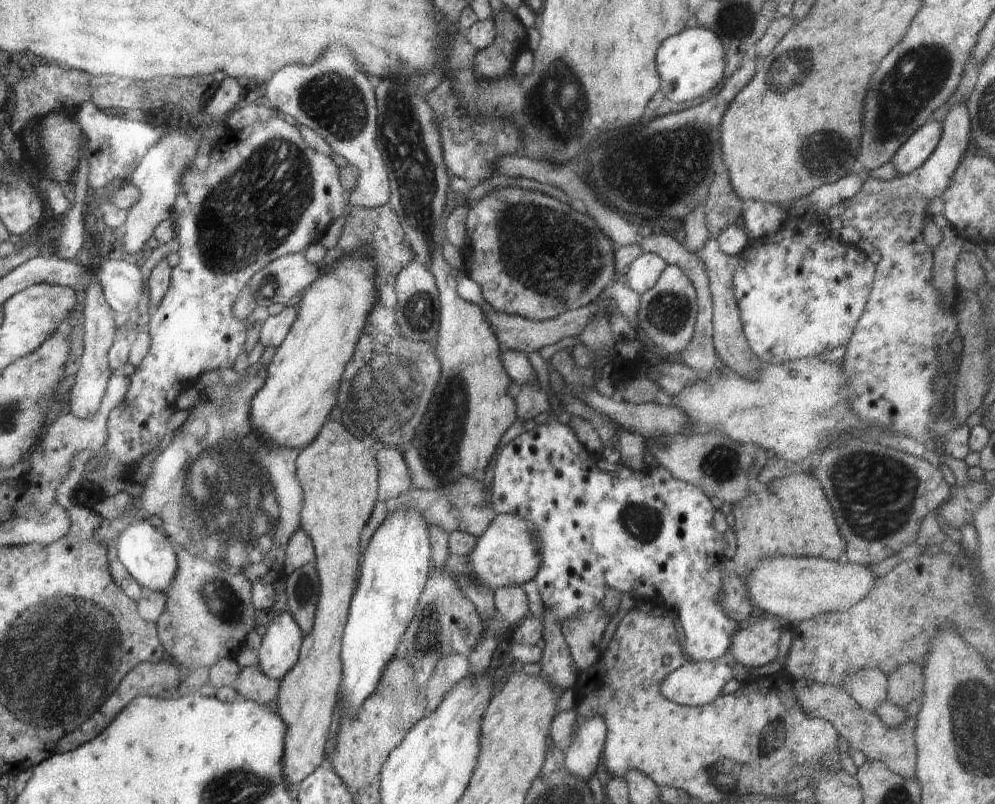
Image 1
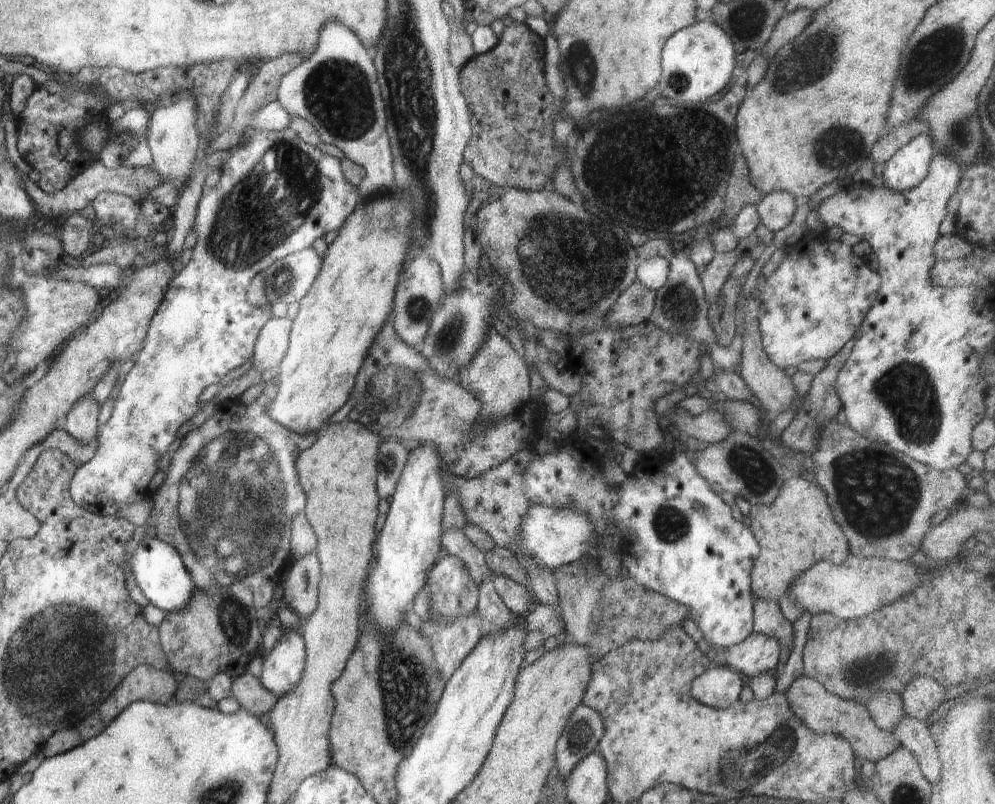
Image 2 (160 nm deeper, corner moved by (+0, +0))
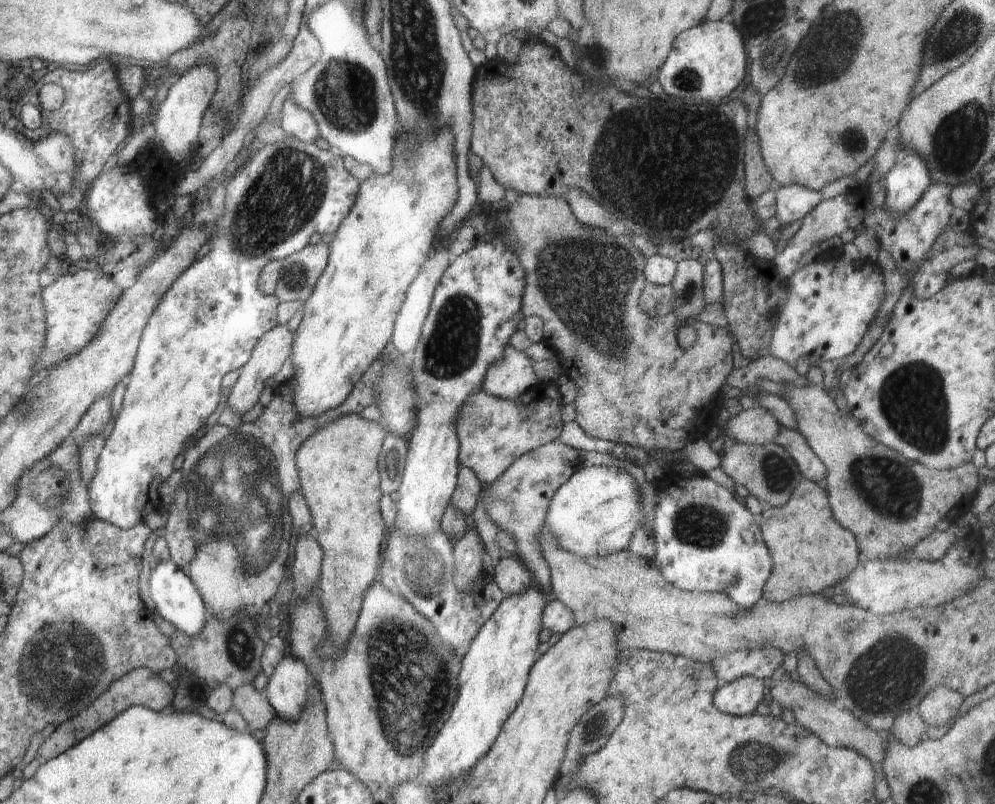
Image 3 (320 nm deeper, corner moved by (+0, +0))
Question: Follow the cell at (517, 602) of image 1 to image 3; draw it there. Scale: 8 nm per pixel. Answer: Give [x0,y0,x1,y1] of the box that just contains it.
[493,557,533,597]

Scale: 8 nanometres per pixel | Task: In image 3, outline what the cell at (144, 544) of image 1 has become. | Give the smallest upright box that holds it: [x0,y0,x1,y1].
[148,559,208,639]

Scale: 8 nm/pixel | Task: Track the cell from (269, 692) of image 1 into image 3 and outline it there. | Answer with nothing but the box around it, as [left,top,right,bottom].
[232,685,276,736]

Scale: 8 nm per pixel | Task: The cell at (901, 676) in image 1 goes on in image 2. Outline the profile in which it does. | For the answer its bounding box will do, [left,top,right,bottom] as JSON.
[900,676,946,722]

